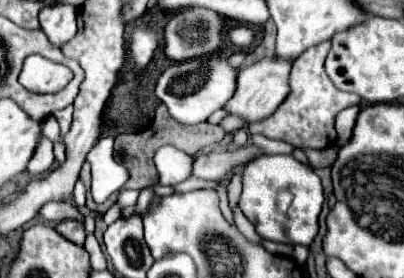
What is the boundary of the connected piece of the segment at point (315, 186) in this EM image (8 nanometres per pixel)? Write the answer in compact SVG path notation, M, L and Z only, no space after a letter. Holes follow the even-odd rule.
M261 155L253 159L243 169L243 193L239 201L239 209L243 215L255 225L255 231L261 239L289 243L289 245L311 245L319 225L319 213L323 207L323 185L315 171L303 163L299 163L293 155ZM277 191L293 193L293 201L287 213L277 209Z

